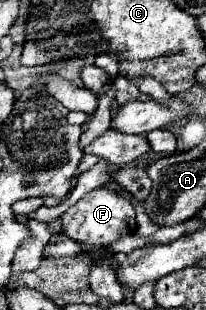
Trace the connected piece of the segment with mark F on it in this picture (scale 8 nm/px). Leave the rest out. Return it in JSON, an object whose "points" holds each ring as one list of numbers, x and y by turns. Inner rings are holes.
{"points":[[96,188,88,192,84,198,80,198,74,206,70,206,60,216,60,232,68,236,74,242,90,244,90,246,108,246,132,232,136,232,136,212,130,200,122,198,116,192,110,192,106,188]]}

